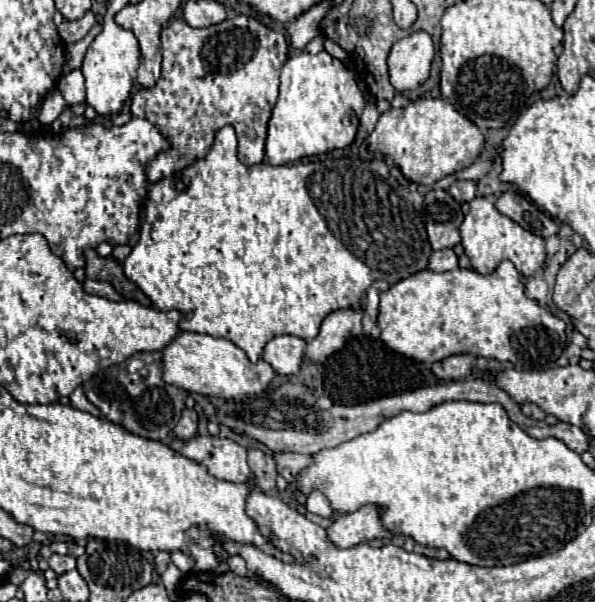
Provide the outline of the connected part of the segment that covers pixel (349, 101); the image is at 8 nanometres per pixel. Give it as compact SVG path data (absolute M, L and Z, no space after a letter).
M293 51L281 69L279 99L269 119L265 141L265 157L269 165L285 165L301 157L343 149L353 143L365 97L361 93L354 71L327 51L311 55Z

